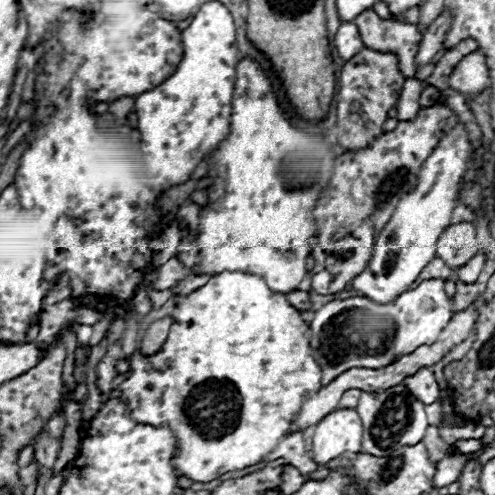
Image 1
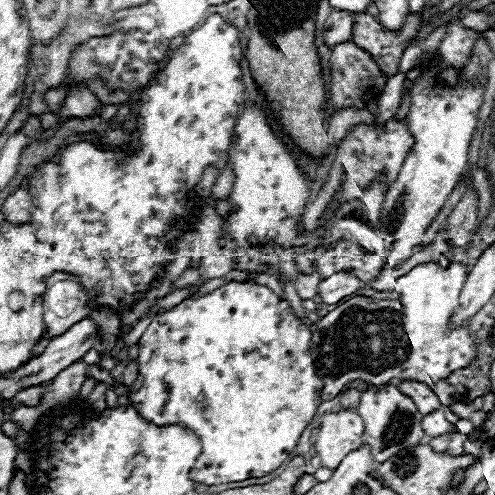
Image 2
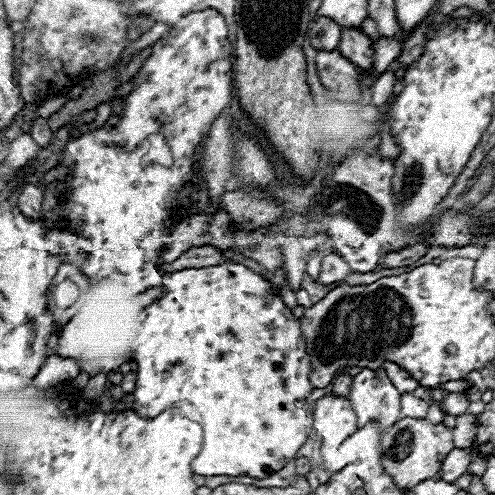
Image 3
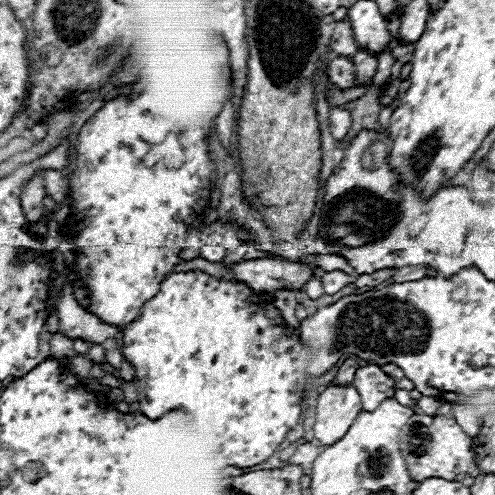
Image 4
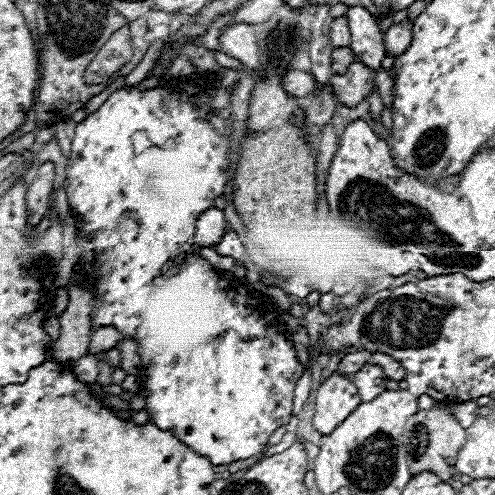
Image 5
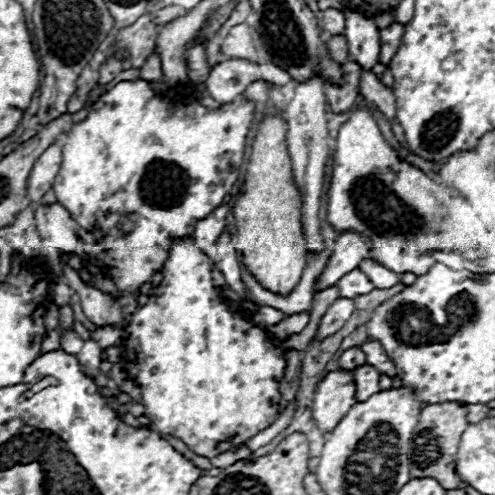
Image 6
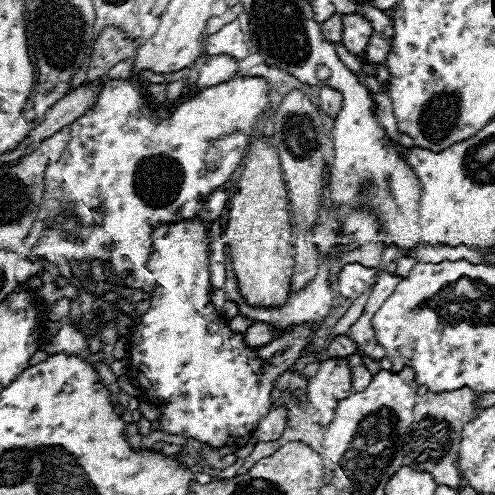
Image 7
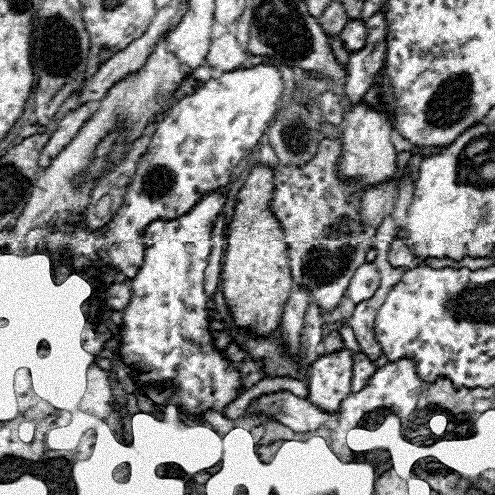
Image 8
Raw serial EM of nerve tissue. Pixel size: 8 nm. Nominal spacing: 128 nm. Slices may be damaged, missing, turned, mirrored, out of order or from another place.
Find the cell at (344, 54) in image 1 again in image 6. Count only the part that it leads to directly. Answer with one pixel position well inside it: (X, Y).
(332, 21)

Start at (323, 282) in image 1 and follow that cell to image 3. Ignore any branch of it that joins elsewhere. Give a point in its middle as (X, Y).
(333, 268)

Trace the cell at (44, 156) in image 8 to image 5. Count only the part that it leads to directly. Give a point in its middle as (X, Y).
(38, 193)

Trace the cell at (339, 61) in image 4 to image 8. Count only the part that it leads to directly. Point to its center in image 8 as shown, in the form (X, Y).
(333, 21)

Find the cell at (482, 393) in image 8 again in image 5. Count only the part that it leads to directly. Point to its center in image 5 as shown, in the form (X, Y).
(433, 437)

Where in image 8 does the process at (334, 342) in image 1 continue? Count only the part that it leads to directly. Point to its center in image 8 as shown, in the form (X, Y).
(494, 327)

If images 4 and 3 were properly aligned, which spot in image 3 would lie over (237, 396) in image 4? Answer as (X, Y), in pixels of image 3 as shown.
(239, 401)

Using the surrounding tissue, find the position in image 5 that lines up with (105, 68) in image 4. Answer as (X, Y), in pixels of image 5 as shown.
(108, 72)

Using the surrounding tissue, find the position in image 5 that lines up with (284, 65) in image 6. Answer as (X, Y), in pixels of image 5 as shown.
(288, 67)

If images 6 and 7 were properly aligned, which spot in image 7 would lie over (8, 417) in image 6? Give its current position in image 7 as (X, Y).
(14, 424)

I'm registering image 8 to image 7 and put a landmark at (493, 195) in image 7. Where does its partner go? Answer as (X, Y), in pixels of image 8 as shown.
(492, 196)

